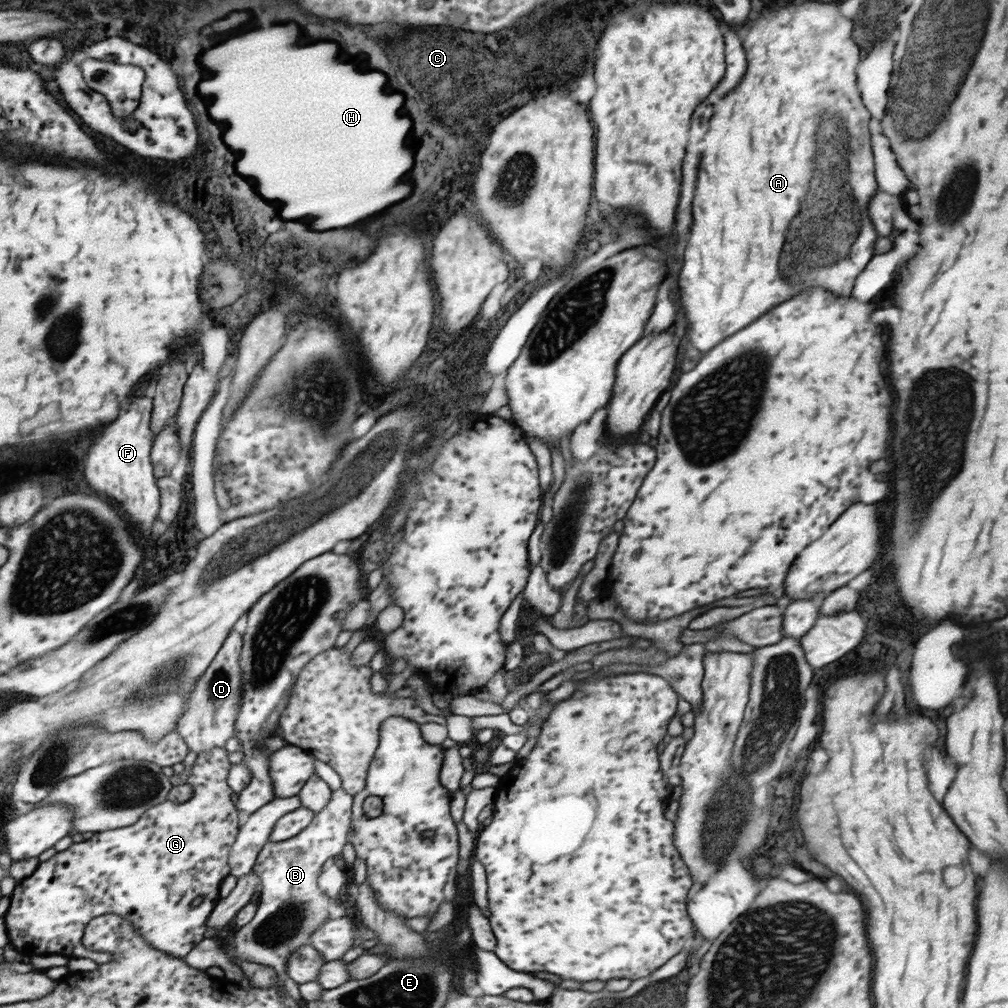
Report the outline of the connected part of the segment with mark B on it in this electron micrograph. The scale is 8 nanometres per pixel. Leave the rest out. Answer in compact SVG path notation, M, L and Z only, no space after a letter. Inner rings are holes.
M341 786L332 792L331 801L327 803L323 811L315 815L315 819L313 819L313 822L307 826L305 830L289 840L283 842L269 841L268 844L265 845L265 848L261 850L257 858L256 866L253 868L253 871L261 877L262 881L257 914L248 925L240 927L236 933L231 935L232 945L235 946L231 958L232 962L237 960L275 967L279 982L283 984L283 982L287 980L289 977L289 957L291 957L293 952L287 952L287 954L285 954L283 952L285 946L289 946L286 950L293 950L295 940L297 940L299 936L305 934L305 936L311 938L315 930L319 929L319 927L327 921L327 918L329 918L329 914L327 914L329 896L320 890L320 876L321 873L324 872L323 864L325 864L329 858L333 858L333 856L337 856L337 854L343 854L343 850L349 841L349 835L352 832L352 814L353 795L347 793L345 787Z

